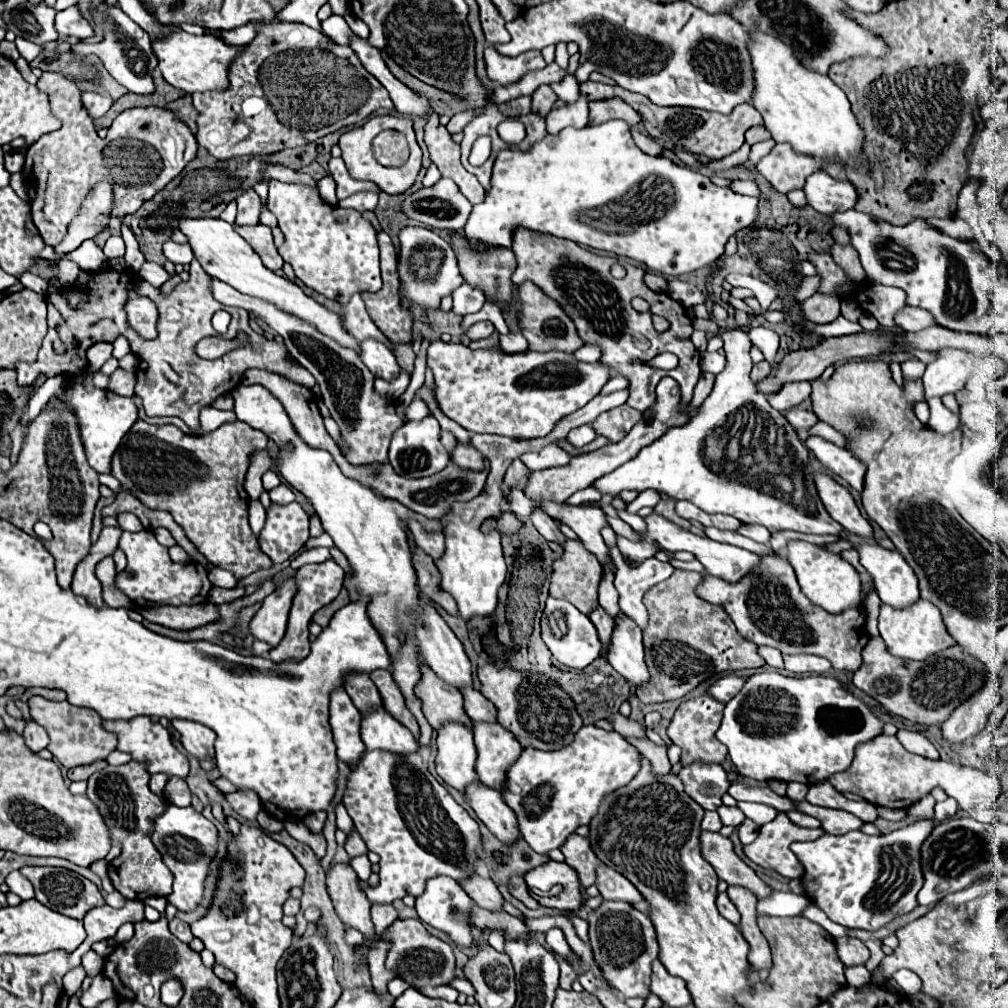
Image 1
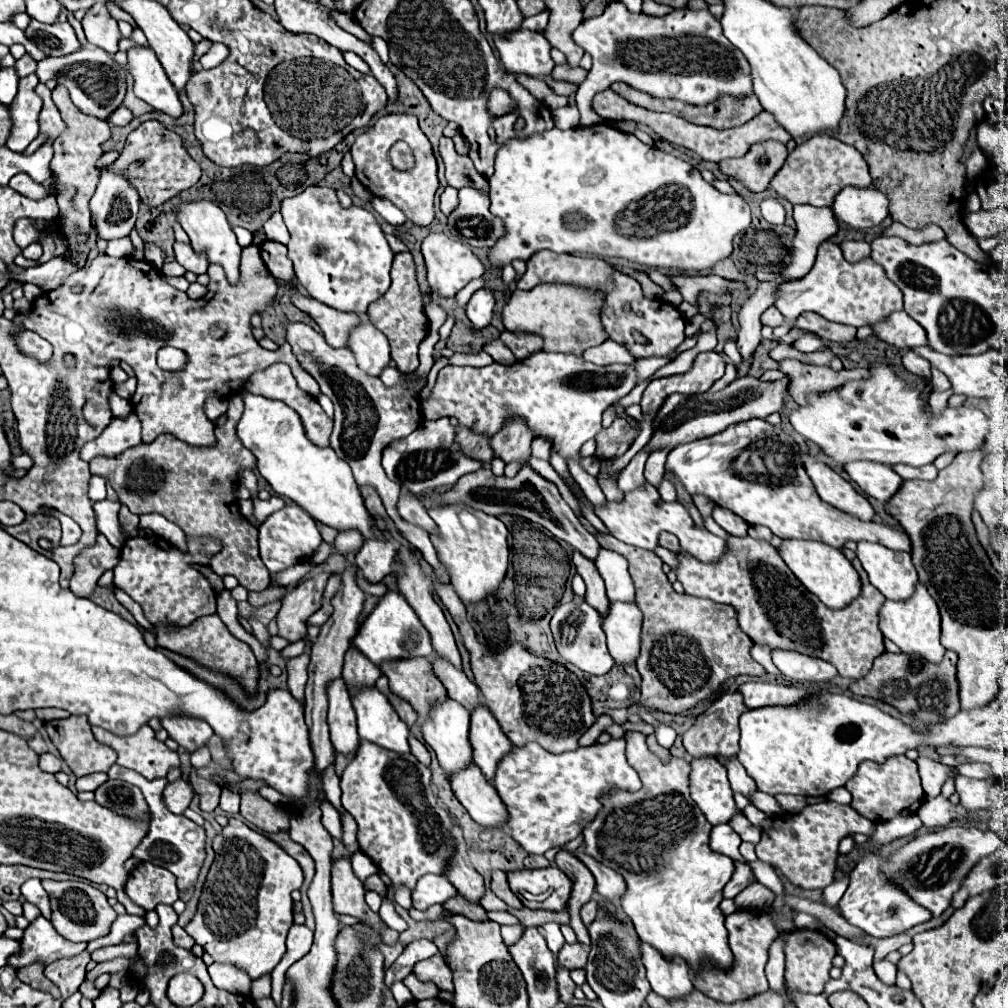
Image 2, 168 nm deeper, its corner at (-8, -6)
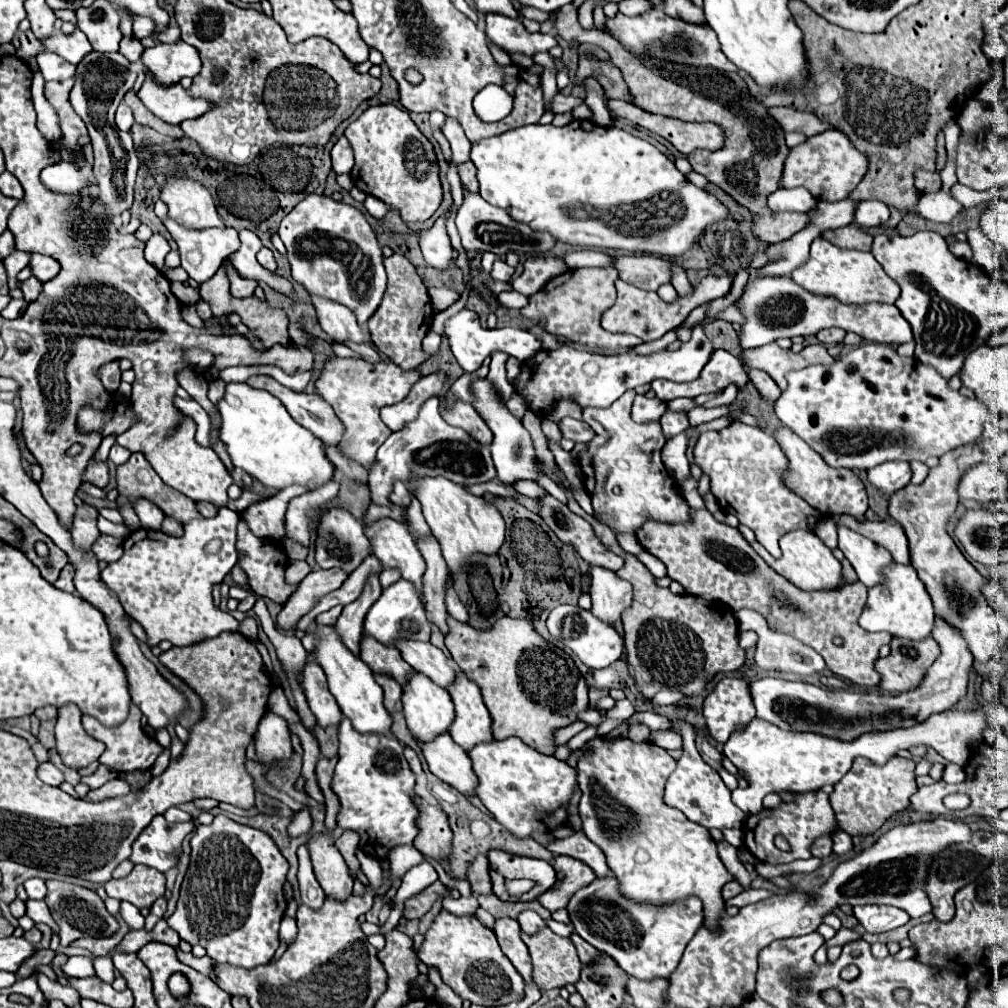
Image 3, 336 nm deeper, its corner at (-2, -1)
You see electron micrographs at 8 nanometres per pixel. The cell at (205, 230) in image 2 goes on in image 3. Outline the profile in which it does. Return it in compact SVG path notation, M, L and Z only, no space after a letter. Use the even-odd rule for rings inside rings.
M173 175L161 187L161 201L169 207L169 217L189 229L225 227L217 215L211 193L195 179Z

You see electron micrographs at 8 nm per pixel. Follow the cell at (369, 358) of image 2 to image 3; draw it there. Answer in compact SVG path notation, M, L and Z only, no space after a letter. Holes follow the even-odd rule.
M311 295L311 303L315 307L321 329L335 341L345 341L345 339L351 339L355 343L365 341L363 329L359 327L359 323L355 323L355 315L351 315L347 307L317 295Z

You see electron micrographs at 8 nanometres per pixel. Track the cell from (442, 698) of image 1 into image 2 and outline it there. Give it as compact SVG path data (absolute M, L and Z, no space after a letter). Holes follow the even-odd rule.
M429 658L397 660L397 664L385 664L381 670L389 678L391 692L407 700L421 718L429 716L433 702L449 698L447 688L433 672Z

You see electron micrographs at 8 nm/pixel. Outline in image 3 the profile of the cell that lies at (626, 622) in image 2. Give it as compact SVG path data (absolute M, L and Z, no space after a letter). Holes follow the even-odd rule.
M591 567L591 613L611 625L621 619L621 613L631 605L633 591L631 583L617 577L613 571L603 567Z

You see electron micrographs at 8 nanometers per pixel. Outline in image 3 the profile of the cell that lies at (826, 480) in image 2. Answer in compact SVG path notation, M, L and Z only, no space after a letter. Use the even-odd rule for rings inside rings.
M779 425L773 433L775 441L779 443L783 455L787 457L787 469L783 473L785 487L789 487L795 495L805 499L813 509L817 509L821 515L865 515L867 511L867 493L863 487L863 481L851 471L851 469L833 469L811 451L807 443L803 443L789 427Z

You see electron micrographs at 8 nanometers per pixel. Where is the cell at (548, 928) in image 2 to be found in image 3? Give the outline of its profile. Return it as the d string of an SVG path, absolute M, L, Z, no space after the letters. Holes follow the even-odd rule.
M521 911L517 915L517 923L519 923L521 931L527 935L533 935L535 931L539 931L539 927L545 925L545 921L535 911Z

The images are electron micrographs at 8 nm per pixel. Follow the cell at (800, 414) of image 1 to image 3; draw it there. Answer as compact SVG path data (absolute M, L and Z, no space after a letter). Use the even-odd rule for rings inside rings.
M863 343L857 349L853 349L851 353L847 353L843 357L837 357L833 365L809 365L809 367L799 369L799 371L789 371L787 373L787 383L789 383L787 389L781 393L781 397L775 403L775 413L777 413L779 421L783 425L791 427L815 453L819 453L823 457L823 461L829 467L847 467L847 469L867 471L867 469L871 469L879 463L885 463L885 461L925 461L929 457L941 457L943 453L947 453L951 449L957 449L959 445L967 445L967 443L977 441L981 437L985 421L989 419L989 411L981 401L963 397L959 391L953 391L949 387L947 379L943 379L931 365L923 365L923 363L911 359L911 357L901 357L901 355L897 355L895 347L887 344Z

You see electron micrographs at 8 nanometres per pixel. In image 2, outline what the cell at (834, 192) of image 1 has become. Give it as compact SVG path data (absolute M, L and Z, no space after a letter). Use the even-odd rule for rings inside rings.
M847 186L835 194L831 210L839 222L849 224L851 228L871 228L885 220L887 216L887 198L875 188L857 188Z

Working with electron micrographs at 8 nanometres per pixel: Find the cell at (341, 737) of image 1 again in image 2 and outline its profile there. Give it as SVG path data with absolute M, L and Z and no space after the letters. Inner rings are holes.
M341 678L329 684L329 718L327 720L329 720L333 748L345 756L355 754L361 742L357 734L357 718L355 718L355 708L351 704L351 696Z

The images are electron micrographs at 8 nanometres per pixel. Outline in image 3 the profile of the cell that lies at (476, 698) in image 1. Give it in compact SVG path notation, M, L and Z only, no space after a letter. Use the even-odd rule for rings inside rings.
M397 641L395 647L399 649L401 657L419 673L427 675L439 687L449 687L455 679L455 671L447 665L445 655L433 647L431 643L423 641Z

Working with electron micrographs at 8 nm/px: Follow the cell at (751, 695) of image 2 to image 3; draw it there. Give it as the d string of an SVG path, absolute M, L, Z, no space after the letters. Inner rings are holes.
M935 615L931 637L937 641L941 655L927 669L917 689L903 691L899 695L879 695L877 691L853 693L847 689L829 691L829 689L821 689L803 681L793 683L793 681L765 677L751 683L751 695L757 707L757 717L785 731L817 733L817 735L827 735L839 741L853 741L863 733L891 731L899 727L919 725L925 719L929 719L933 713L947 711L967 693L969 671L973 667L973 655L969 653L967 641L963 639L963 635L937 615Z

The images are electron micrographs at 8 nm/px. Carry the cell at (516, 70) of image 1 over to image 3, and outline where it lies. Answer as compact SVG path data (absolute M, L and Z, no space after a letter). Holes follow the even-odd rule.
M487 13L487 27L485 33L489 41L505 49L507 53L522 53L533 57L537 51L549 51L557 45L557 39L553 35L541 35L541 33L527 33L519 19L507 19L505 15Z

